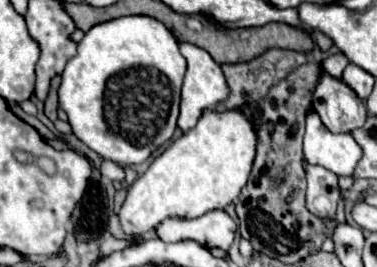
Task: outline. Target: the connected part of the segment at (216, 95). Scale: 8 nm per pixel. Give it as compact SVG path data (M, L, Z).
M187 42L179 44L179 48L181 48L183 58L187 60L187 74L185 74L183 88L181 88L181 112L179 112L177 126L183 132L187 132L197 124L197 120L205 108L213 108L217 102L225 100L227 84L225 84L225 76L221 72L221 66L203 48L199 48L195 44L187 44Z

